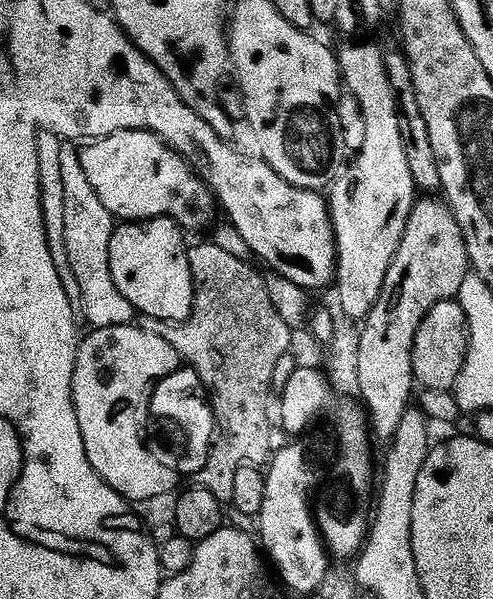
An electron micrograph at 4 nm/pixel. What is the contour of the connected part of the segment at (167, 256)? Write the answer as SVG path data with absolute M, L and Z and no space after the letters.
M171 218L123 221L112 230L109 241L109 271L118 292L138 314L174 324L187 319L194 299L190 254L179 229Z

